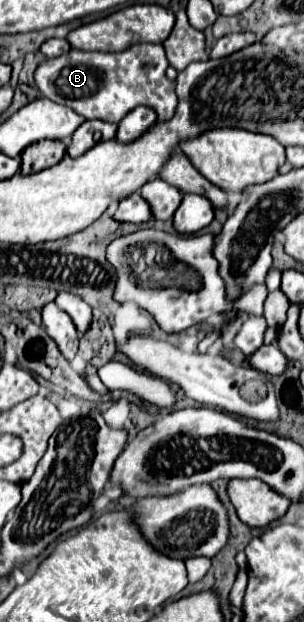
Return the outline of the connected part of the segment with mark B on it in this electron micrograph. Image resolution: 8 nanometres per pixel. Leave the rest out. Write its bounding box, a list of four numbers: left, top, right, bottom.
[35,43,177,123]

